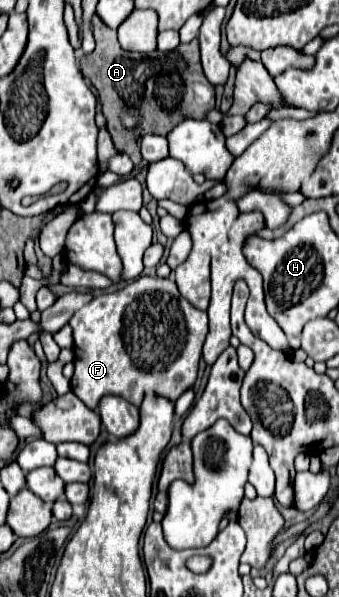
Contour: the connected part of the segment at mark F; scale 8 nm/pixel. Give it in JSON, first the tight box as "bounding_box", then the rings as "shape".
{"bounding_box":[68,277,208,409],"shape":[[[138,277],[124,289],[94,297],[88,305],[78,309],[68,321],[74,335],[74,375],[72,391],[88,409],[96,409],[106,393],[120,395],[132,405],[140,407],[144,391],[156,391],[172,401],[182,391],[194,385],[198,373],[198,361],[202,345],[208,333],[208,317],[204,311],[192,307],[180,293],[172,279],[160,277]]]}

